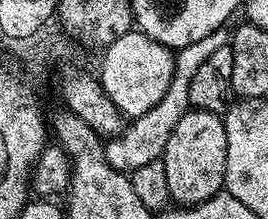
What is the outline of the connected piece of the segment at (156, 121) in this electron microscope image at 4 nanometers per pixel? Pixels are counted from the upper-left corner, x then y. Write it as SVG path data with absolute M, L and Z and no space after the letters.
M221 28L210 36L202 36L202 40L194 40L194 44L186 44L182 49L175 51L176 67L170 80L170 88L166 88L166 96L162 96L162 100L158 100L158 104L154 104L150 112L142 112L140 118L131 119L119 136L107 139L108 162L113 168L131 172L142 168L142 164L148 164L150 160L163 159L166 140L170 140L170 132L174 132L178 120L182 120L182 116L190 108L190 80L194 80L194 72L198 72L206 56L210 56L217 48L229 45L229 42L229 31Z

